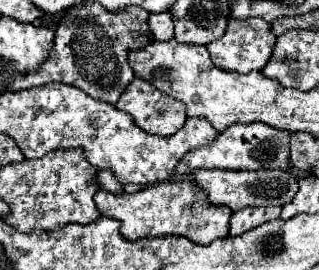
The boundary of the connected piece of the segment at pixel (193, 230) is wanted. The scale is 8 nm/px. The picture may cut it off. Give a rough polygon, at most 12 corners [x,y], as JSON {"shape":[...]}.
{"shape":[[190,180],[134,194],[98,188],[102,216],[128,240],[228,236],[232,210]]}

